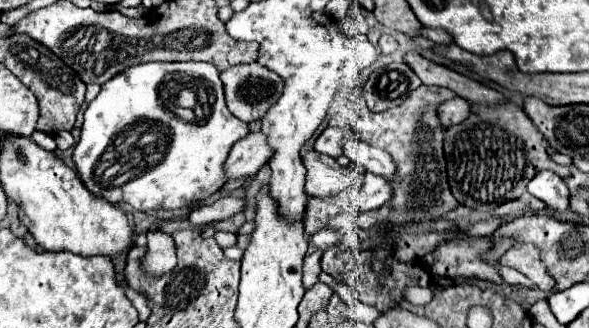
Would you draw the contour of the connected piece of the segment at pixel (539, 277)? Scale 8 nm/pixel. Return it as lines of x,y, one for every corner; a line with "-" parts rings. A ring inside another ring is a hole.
533,244
513,246
511,250
507,250
507,254
503,254
501,264
511,266
511,268
519,270
521,274
525,274
527,278
531,278
539,286
539,290
551,292
555,288
553,276
549,276
545,264
541,262
541,254
539,254
537,246
533,246

